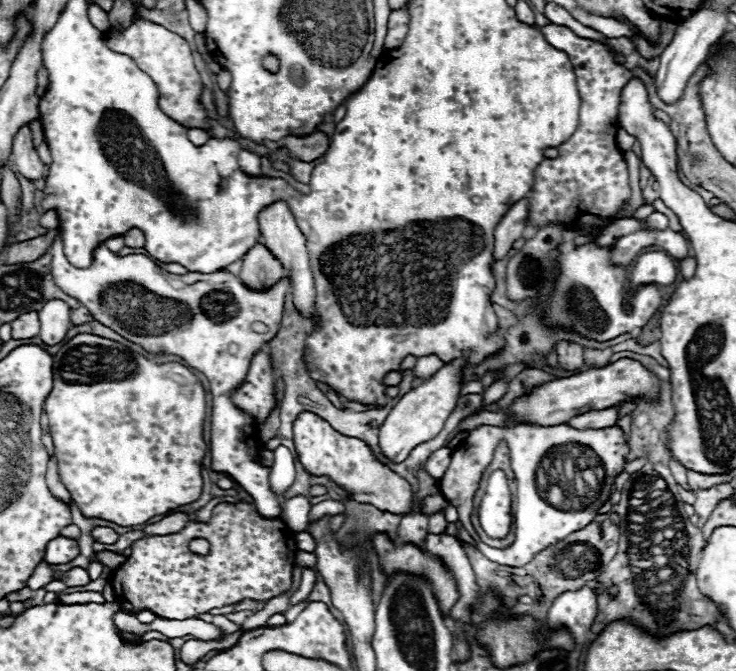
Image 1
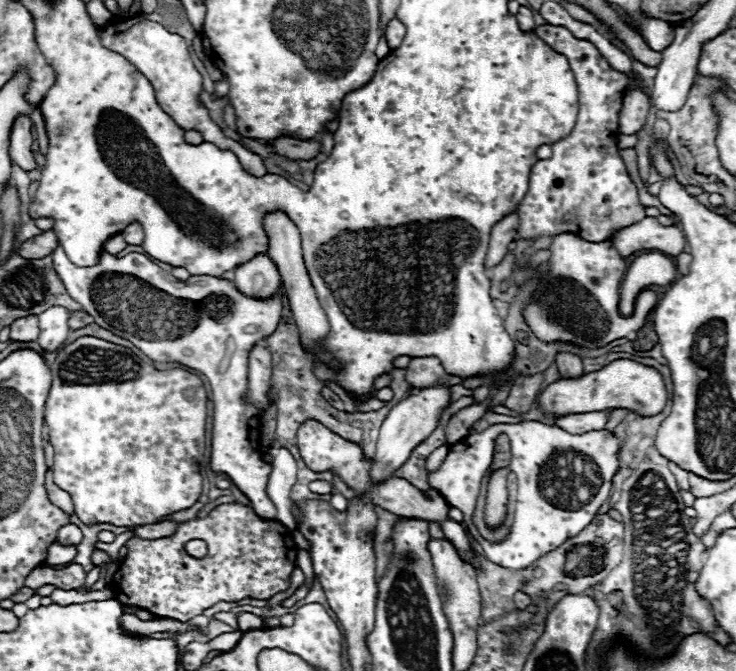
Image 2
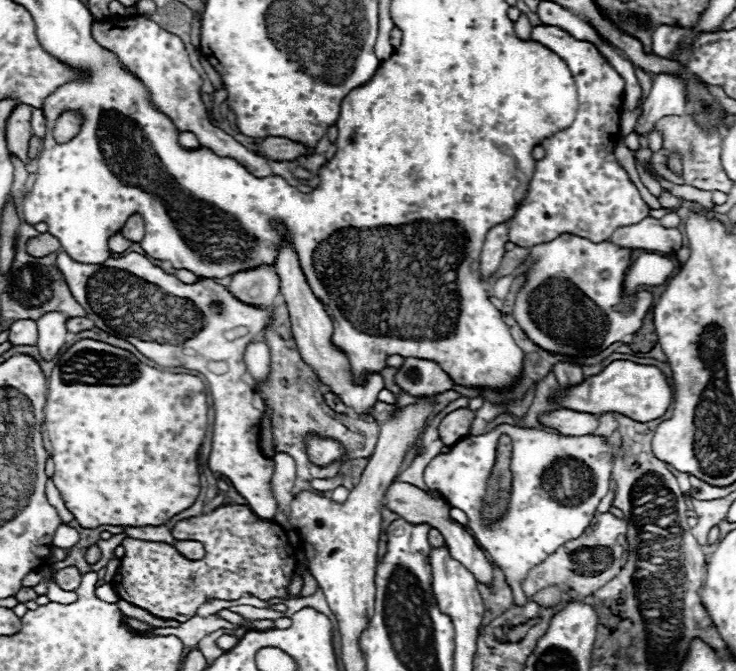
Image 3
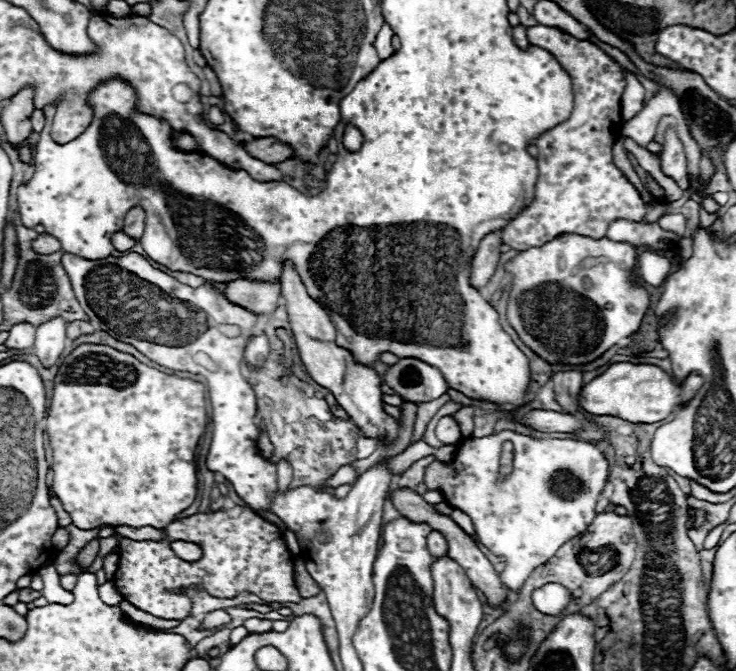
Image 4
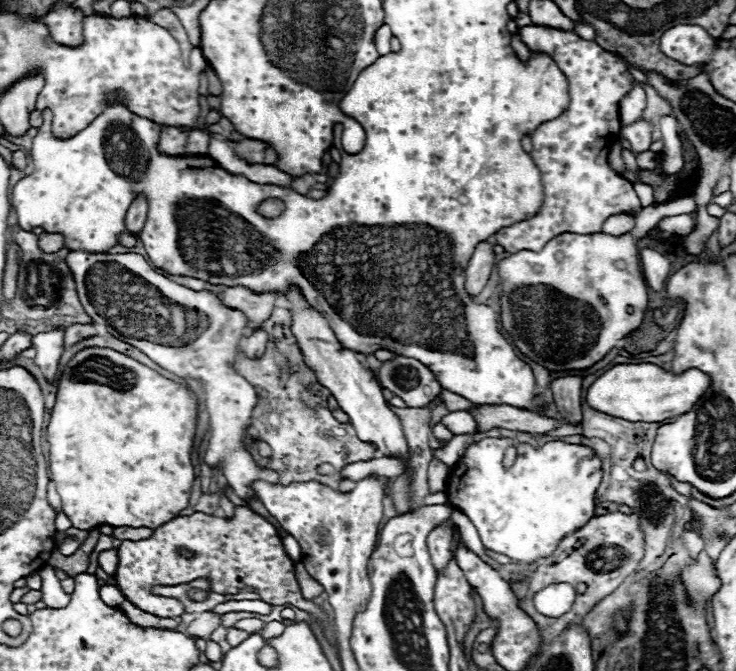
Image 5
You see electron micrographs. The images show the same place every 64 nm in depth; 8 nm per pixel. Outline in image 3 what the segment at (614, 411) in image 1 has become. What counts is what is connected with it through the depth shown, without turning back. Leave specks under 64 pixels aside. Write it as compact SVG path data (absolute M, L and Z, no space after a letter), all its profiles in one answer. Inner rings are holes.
M554 410L550 414L542 416L542 424L550 426L562 434L568 436L584 436L592 434L598 428L598 418L596 414L586 414L586 412L574 412L574 410Z

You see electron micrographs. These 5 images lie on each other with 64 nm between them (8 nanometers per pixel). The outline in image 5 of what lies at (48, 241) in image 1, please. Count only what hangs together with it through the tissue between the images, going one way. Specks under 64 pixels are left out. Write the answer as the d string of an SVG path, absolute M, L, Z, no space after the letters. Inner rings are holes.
M44 232L38 238L38 246L40 246L42 252L58 252L58 250L64 248L64 238L60 234L48 234L48 232Z

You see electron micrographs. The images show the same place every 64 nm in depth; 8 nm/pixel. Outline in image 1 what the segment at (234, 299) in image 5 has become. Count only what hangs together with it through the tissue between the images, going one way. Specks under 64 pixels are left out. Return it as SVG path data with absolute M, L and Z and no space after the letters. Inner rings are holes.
M258 242L246 252L238 276L242 276L248 288L270 288L270 284L284 276L284 266L262 242Z

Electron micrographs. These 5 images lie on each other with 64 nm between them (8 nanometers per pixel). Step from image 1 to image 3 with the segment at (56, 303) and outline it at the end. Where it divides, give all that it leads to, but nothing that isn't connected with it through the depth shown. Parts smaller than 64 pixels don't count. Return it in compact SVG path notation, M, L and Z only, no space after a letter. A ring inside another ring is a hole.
M46 312L38 318L38 350L44 360L52 360L66 340L66 316L62 312Z

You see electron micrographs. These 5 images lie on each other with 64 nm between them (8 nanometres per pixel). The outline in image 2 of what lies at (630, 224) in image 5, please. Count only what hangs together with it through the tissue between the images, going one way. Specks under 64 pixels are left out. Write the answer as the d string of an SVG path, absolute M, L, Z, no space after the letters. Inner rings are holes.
M644 218L628 228L622 228L614 234L612 246L622 258L632 256L640 248L660 250L668 256L678 256L684 252L686 238L676 226L660 226L654 218Z

